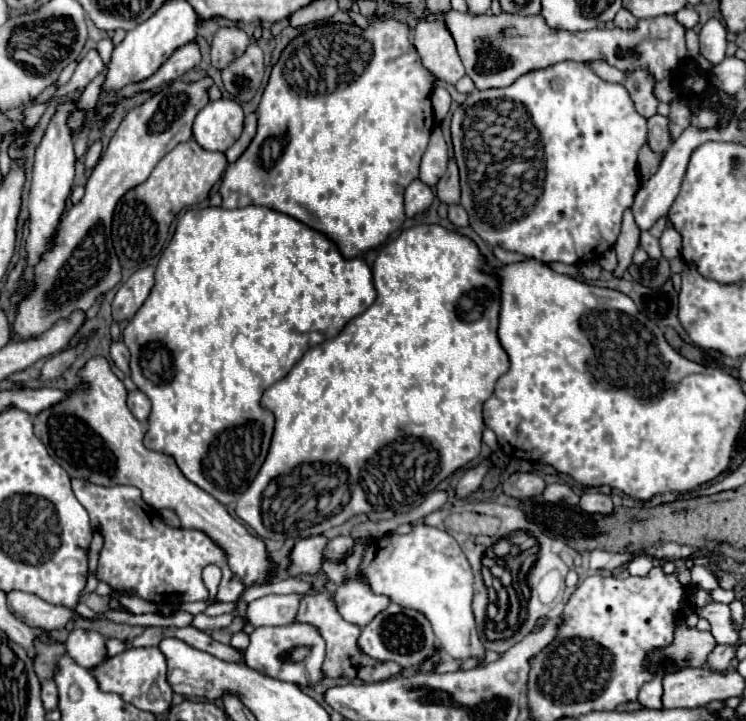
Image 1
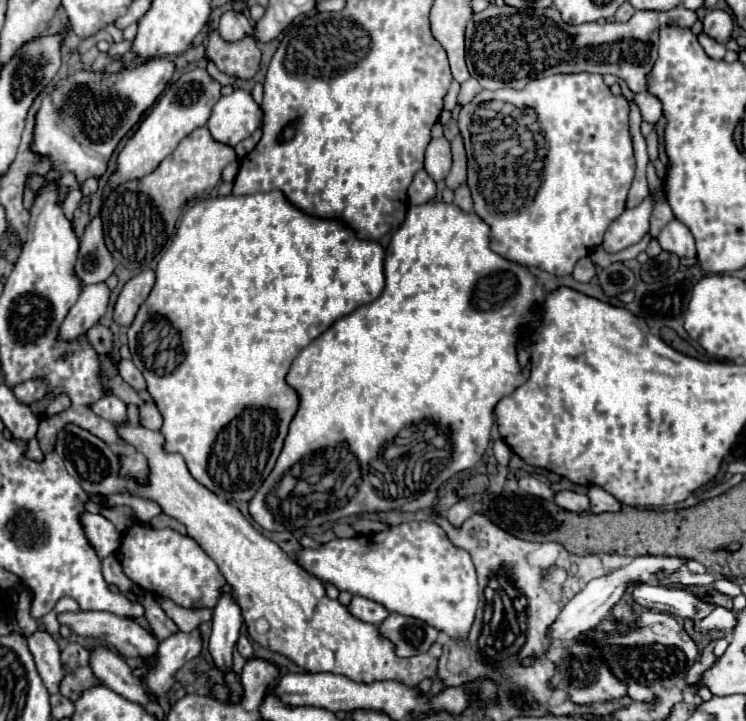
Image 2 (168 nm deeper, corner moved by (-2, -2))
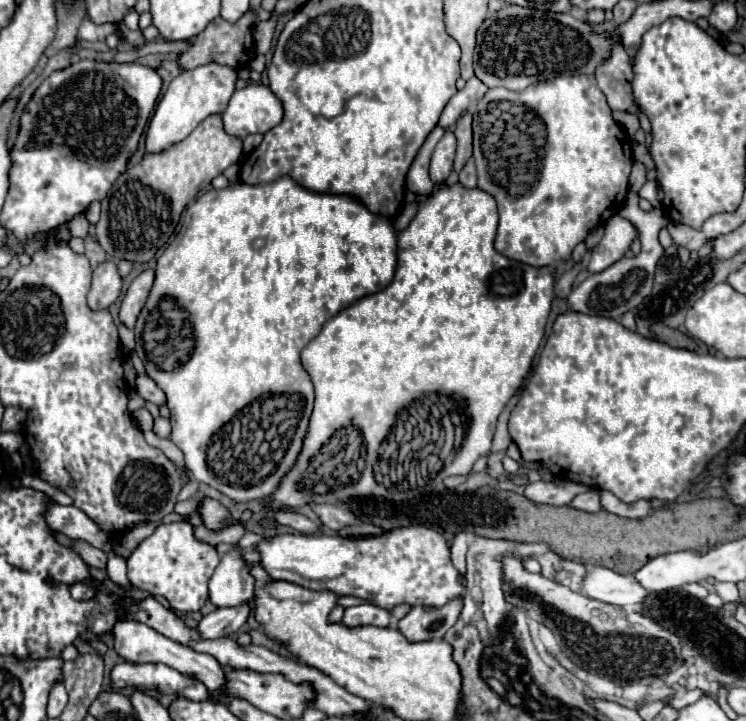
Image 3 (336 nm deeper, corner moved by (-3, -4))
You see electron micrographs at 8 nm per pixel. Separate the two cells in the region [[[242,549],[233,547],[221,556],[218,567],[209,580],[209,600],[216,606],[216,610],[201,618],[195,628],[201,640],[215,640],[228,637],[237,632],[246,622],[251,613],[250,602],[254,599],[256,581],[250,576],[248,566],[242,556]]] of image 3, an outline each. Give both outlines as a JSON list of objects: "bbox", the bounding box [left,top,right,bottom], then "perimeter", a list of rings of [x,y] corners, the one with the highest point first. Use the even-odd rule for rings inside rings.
[{"bbox":[209,547,256,608],"perimeter":[[[233,547],[221,556],[209,580],[209,600],[217,608],[238,608],[254,599],[256,581],[250,576],[242,549]]]},{"bbox":[195,602,251,640],"perimeter":[[[250,602],[238,608],[217,608],[201,618],[195,628],[201,640],[215,640],[237,632],[251,613]]]}]

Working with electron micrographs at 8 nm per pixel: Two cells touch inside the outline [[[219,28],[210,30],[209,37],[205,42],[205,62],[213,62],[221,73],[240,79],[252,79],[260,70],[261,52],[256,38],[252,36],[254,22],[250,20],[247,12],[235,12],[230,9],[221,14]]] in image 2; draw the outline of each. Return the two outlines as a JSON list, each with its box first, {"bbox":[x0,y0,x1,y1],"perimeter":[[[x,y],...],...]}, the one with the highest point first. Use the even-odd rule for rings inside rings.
[{"bbox":[219,9,254,42],"perimeter":[[[230,9],[221,14],[219,20],[219,35],[230,42],[252,35],[254,22],[250,20],[247,12],[235,12]]]},{"bbox":[205,30,261,79],"perimeter":[[[210,30],[205,42],[205,62],[213,62],[221,73],[240,79],[252,79],[260,70],[261,52],[256,38],[252,35],[230,42]]]}]

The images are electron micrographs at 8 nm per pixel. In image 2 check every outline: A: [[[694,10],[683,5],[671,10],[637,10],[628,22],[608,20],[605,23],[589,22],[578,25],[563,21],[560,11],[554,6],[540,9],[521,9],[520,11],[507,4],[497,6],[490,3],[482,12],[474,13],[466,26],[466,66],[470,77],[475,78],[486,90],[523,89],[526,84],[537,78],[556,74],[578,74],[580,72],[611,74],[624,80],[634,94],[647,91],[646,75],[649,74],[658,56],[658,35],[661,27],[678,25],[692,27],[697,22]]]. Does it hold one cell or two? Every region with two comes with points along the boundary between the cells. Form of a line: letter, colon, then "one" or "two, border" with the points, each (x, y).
A: one

